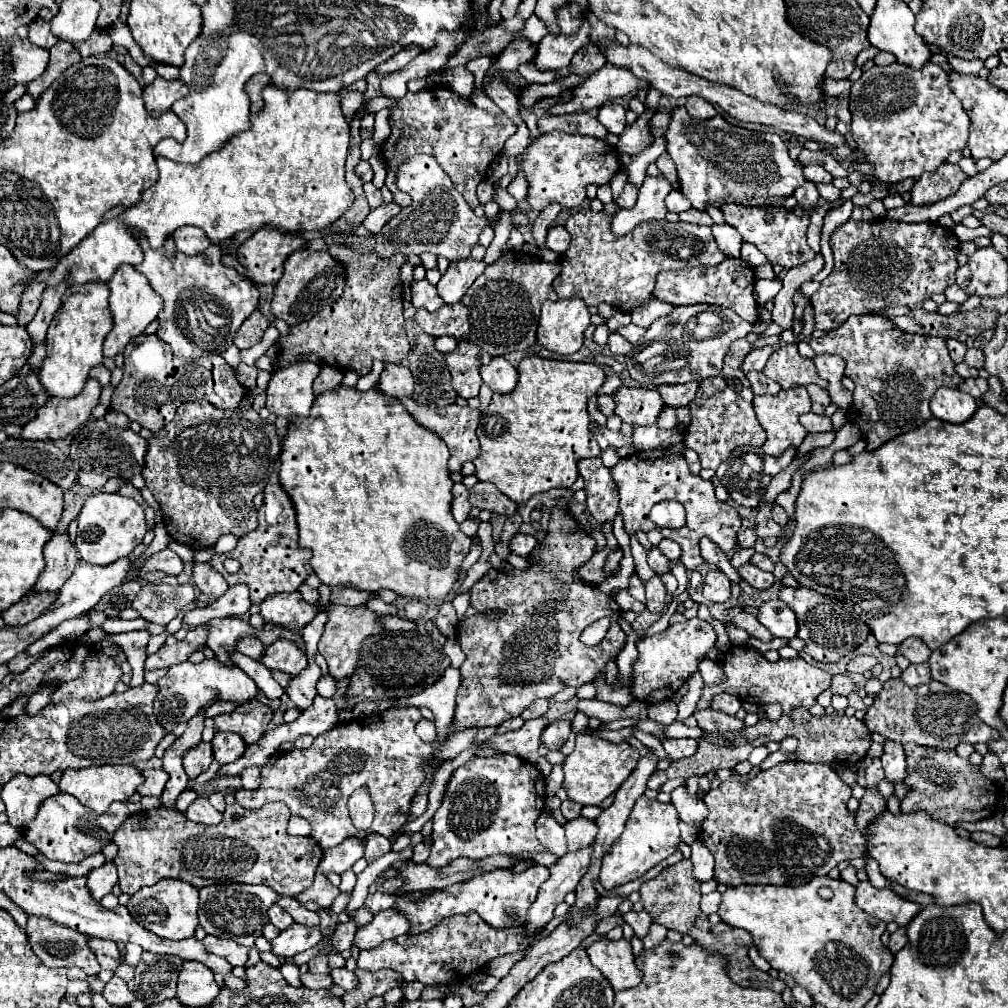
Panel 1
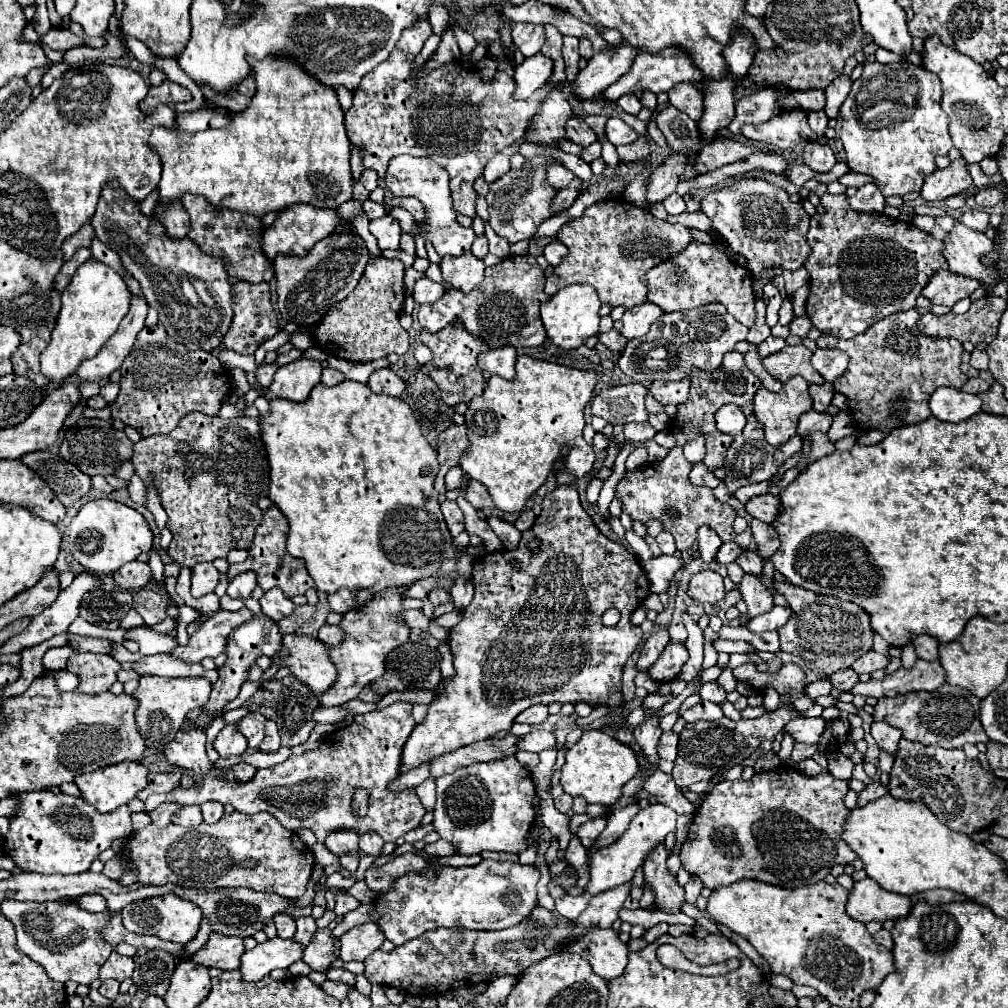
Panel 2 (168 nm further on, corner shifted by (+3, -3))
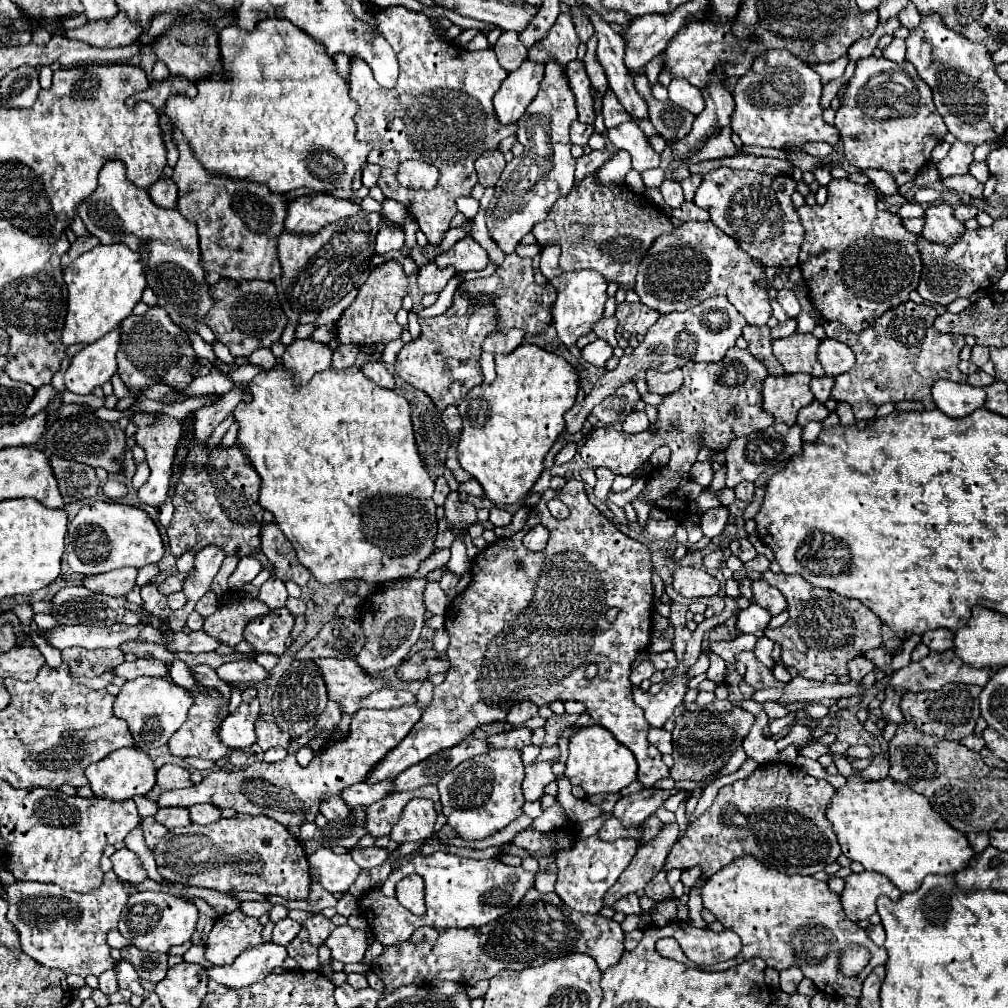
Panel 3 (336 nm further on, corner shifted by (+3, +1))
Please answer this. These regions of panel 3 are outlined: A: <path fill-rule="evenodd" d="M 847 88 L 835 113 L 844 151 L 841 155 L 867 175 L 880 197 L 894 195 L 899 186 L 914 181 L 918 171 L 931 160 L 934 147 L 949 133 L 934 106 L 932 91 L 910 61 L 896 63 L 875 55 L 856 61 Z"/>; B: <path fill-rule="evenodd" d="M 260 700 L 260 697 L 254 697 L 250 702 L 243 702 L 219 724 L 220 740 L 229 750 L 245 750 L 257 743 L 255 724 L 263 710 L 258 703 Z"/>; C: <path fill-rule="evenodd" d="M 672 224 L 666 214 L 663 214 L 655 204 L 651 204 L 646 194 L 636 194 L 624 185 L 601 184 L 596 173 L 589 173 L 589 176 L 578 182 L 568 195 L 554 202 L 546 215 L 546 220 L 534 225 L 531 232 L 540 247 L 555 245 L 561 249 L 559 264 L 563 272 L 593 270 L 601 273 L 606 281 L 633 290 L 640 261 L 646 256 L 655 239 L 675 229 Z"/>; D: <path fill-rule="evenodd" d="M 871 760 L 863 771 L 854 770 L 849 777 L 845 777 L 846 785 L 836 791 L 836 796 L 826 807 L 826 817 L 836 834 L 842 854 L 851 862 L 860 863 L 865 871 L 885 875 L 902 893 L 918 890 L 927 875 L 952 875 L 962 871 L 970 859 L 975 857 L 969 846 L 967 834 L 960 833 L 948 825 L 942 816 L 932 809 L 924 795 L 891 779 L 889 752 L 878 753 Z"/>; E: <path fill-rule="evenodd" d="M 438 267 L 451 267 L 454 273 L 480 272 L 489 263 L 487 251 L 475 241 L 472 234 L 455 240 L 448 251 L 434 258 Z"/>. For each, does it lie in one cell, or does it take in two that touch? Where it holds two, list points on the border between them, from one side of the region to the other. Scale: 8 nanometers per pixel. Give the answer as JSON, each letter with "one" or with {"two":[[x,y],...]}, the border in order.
{"A":{"two":[[861,170],[865,168],[886,170],[893,176],[898,186]]},"B":"one","C":"one","D":{"two":[[861,771],[860,775],[868,780],[889,776]]},"E":"one"}

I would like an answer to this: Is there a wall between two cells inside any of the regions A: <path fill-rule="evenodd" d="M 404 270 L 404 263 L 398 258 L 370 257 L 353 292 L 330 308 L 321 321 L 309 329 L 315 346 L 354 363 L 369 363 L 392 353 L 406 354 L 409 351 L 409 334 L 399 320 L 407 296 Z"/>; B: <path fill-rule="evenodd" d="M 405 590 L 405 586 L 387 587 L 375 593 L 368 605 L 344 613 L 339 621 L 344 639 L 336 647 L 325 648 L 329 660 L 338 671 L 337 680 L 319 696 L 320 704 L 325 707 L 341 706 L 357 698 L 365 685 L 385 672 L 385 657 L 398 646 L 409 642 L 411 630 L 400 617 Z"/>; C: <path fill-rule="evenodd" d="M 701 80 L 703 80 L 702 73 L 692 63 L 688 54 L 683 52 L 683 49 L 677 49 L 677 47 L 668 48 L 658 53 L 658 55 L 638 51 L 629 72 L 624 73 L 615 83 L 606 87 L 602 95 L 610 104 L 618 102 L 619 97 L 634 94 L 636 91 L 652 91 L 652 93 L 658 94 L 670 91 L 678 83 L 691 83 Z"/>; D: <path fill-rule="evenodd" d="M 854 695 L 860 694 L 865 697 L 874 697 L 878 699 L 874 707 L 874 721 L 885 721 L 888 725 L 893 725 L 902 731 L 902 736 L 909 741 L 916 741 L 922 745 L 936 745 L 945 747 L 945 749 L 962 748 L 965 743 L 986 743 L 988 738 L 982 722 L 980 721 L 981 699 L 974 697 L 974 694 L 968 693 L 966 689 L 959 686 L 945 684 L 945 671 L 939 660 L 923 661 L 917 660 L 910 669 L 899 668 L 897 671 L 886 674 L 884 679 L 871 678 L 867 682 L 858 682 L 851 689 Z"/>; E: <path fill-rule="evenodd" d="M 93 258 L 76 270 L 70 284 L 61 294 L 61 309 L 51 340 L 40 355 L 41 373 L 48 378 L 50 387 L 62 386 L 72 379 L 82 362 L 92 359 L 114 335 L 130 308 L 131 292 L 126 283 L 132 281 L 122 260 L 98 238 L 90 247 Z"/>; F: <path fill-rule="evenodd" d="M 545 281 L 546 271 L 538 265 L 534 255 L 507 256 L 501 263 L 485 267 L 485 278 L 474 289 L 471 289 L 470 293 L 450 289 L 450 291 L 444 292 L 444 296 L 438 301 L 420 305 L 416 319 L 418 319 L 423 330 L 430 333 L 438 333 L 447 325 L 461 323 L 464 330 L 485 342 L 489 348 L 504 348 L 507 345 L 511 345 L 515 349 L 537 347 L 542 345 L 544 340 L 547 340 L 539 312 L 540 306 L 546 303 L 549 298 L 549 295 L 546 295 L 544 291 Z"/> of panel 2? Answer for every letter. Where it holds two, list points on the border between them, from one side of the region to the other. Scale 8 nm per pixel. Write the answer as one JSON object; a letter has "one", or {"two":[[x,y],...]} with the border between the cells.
{"A":"one","B":"one","C":"one","D":{"two":[[944,684],[930,691],[917,690],[893,696],[882,695],[878,699]]},"E":{"two":[[92,258],[107,264],[123,278],[125,283]]},"F":"one"}

